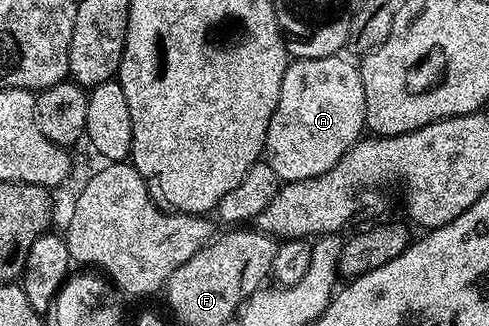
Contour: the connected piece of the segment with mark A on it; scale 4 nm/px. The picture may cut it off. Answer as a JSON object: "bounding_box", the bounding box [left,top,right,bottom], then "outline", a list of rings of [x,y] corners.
{"bounding_box":[262,55,366,182],"outline":[[[344,55],[318,59],[301,57],[293,60],[286,75],[282,75],[278,107],[274,107],[262,154],[281,182],[314,179],[330,171],[330,167],[361,140],[366,129],[366,95],[362,91],[359,68],[347,59]]]}

